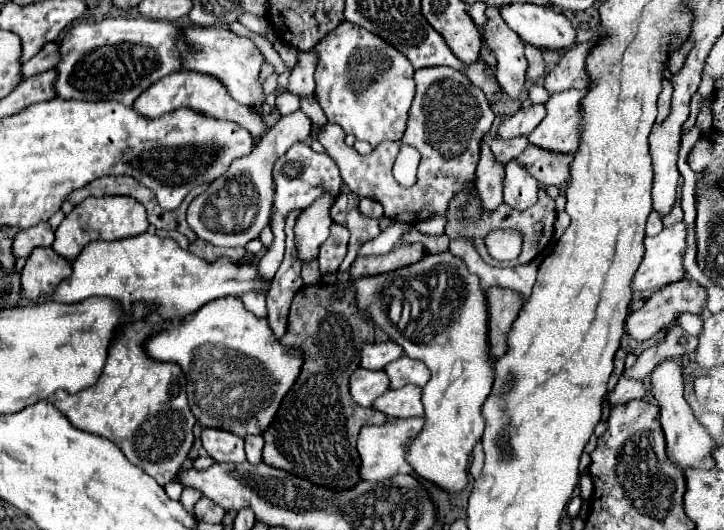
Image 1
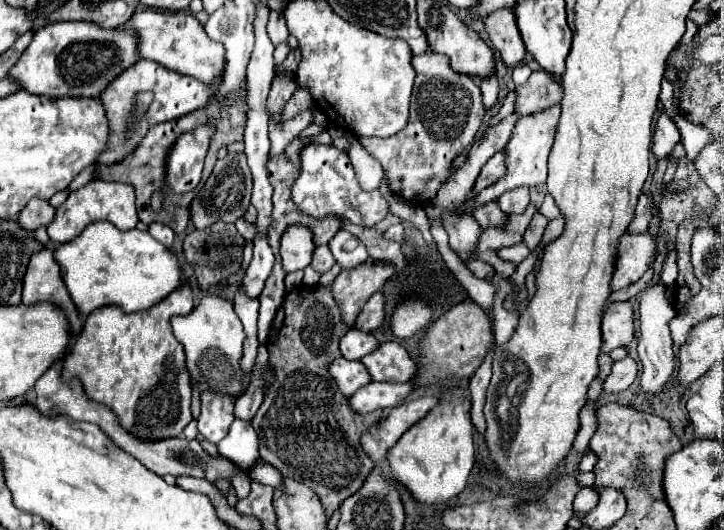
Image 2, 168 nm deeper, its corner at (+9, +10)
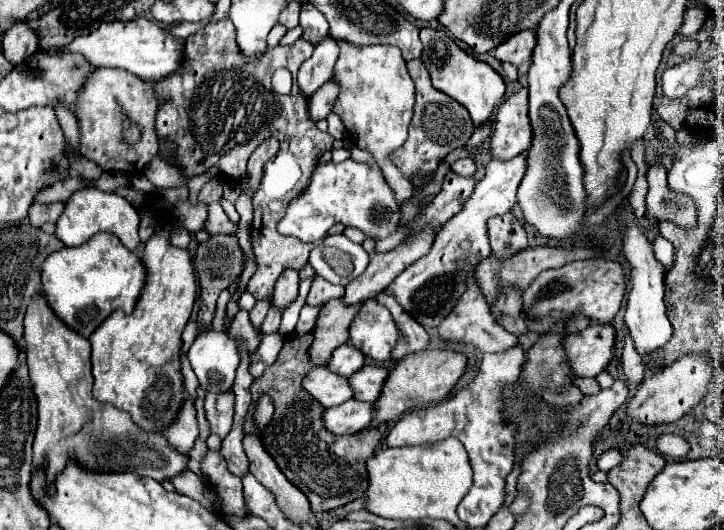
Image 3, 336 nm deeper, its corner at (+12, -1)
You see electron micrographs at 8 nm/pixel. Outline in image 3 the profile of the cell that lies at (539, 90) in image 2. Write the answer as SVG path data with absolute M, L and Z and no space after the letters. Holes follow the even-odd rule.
M522 88L498 108L488 152L498 160L512 160L530 148L532 128L528 120L528 90Z

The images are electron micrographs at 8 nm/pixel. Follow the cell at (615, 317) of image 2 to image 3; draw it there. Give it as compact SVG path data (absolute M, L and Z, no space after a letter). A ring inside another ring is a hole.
M592 324L578 334L566 336L562 344L570 370L582 378L596 378L612 358L614 328Z

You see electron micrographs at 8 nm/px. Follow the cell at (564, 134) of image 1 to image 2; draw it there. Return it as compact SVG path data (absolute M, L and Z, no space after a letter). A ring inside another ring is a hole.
M553 105L553 107L545 109L543 113L535 113L535 117L521 117L513 129L513 135L511 135L507 147L505 147L505 151L507 151L507 175L501 181L497 181L495 185L483 189L477 199L467 201L463 205L463 211L473 213L475 205L485 203L485 201L493 201L501 193L505 193L507 189L513 189L513 187L543 185L547 179L547 157L549 157L549 151L553 147L553 133L557 129L557 121L559 121L559 105Z

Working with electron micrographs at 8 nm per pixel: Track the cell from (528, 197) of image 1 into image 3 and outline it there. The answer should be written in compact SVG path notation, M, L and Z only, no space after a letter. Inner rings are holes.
M508 212L488 220L488 238L494 260L502 262L512 258L516 252L528 248L528 238L524 226Z

